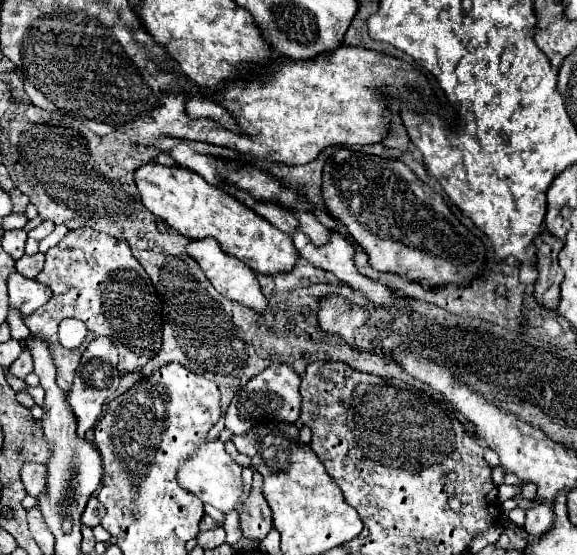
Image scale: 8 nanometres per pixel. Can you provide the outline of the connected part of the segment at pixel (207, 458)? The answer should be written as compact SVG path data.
M204 440L198 450L178 466L178 484L186 488L186 492L198 496L204 504L212 504L220 512L228 514L236 510L236 502L242 494L242 466L236 464L236 460L224 450L224 444L220 440Z

